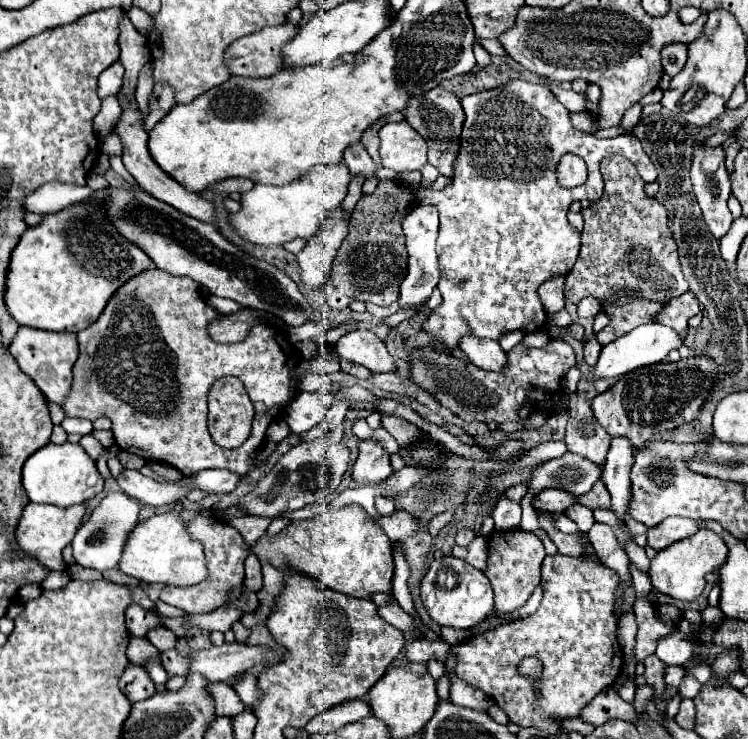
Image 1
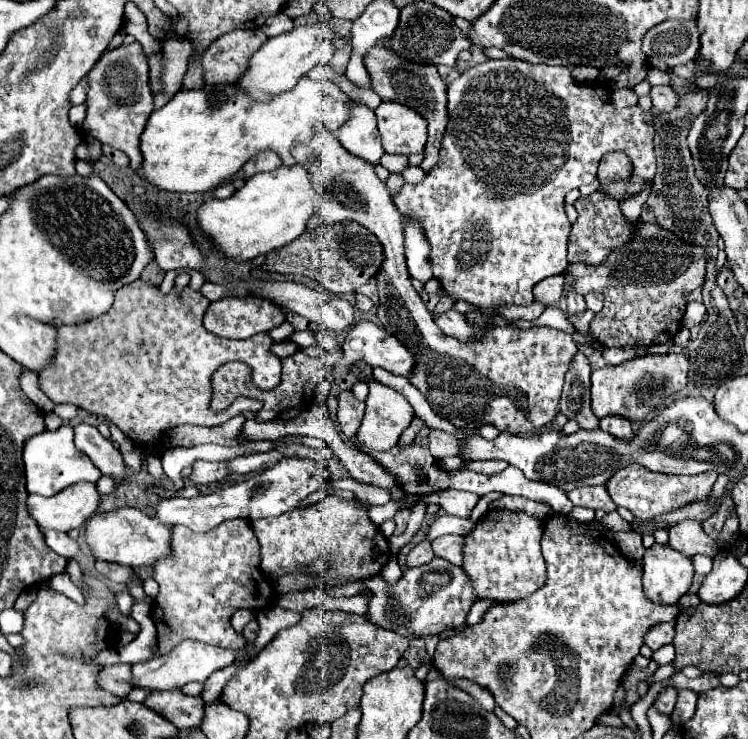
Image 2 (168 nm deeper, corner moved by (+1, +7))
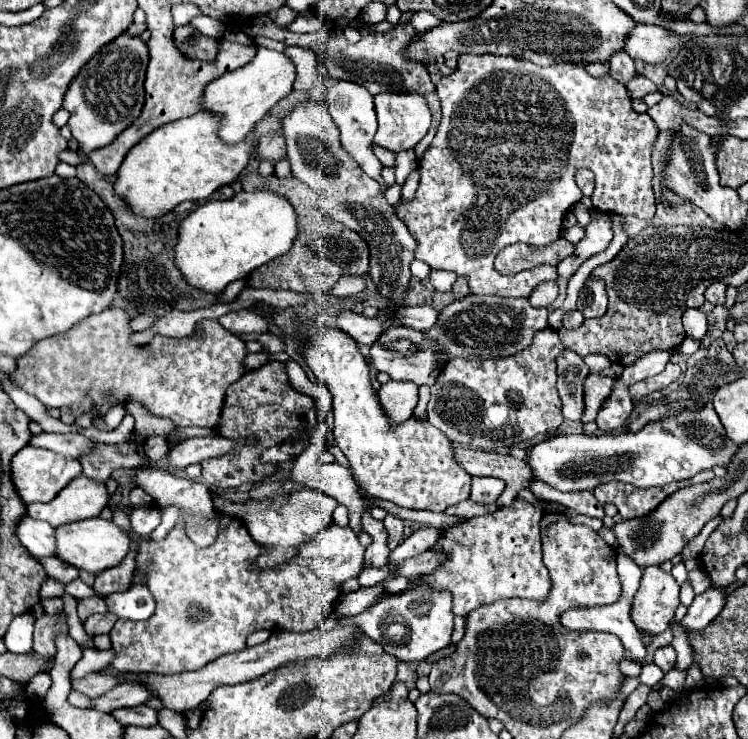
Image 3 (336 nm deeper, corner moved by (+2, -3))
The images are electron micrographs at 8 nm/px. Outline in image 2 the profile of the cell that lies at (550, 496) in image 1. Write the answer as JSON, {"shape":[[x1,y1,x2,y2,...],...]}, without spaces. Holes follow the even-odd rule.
{"shape":[[491,492,481,496,481,499,478,501,477,505,471,512,470,520,477,522,487,511,489,511,489,505,491,502,500,499,505,494,501,492]]}

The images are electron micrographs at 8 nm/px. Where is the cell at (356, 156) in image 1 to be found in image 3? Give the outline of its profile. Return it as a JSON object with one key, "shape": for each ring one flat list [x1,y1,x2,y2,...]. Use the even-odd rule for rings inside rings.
{"shape":[[338,81,334,87,326,89,322,93,322,97,326,99,328,111,334,119,334,123,340,129,340,139,342,139,344,151,362,167,362,171,368,177,379,181,382,186,381,191,385,193,388,187,383,180,380,180,382,178,382,163,374,155,374,135,376,135,376,129,378,129,376,113,374,113,374,97,362,85,356,85,356,83,350,83,350,81]]}

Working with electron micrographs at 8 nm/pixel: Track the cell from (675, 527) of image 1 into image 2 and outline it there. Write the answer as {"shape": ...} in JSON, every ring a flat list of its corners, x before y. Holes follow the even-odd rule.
{"shape":[[679,521,673,527,669,527,669,539,671,539,671,547,681,551,685,557,693,557,697,553,703,555,713,555,717,553,717,545,715,541,705,535,703,527,699,521]]}

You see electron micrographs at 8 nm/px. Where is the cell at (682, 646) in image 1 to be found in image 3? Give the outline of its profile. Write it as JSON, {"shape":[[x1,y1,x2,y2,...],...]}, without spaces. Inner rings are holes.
{"shape":[[648,663,648,665,644,665,644,669,640,673,640,683,654,687,662,677,664,677,664,673,660,671,660,667,656,667,654,663]]}

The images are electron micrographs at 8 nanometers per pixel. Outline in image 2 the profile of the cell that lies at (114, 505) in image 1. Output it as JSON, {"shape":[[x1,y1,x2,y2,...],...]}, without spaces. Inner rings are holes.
{"shape":[[45,531,45,543,49,549,53,549,55,553,71,559,77,555,79,545,77,541,73,541,67,533,59,533,59,531]]}

